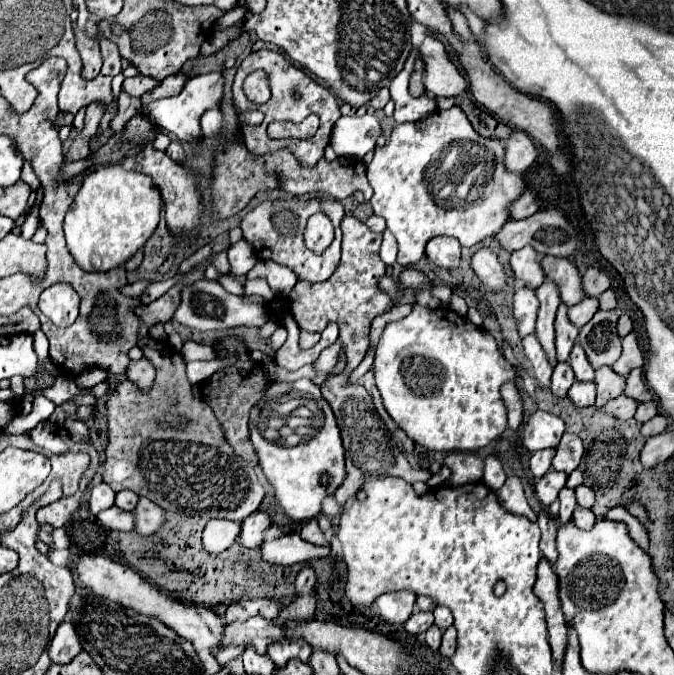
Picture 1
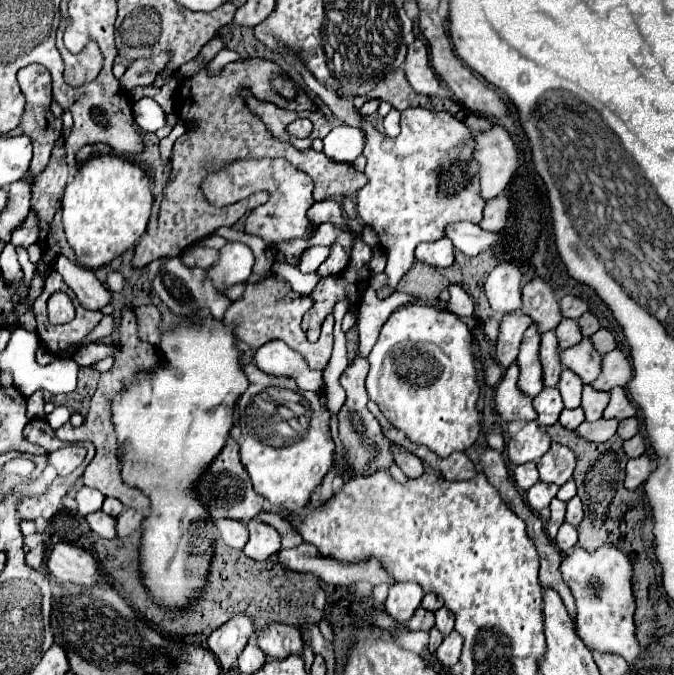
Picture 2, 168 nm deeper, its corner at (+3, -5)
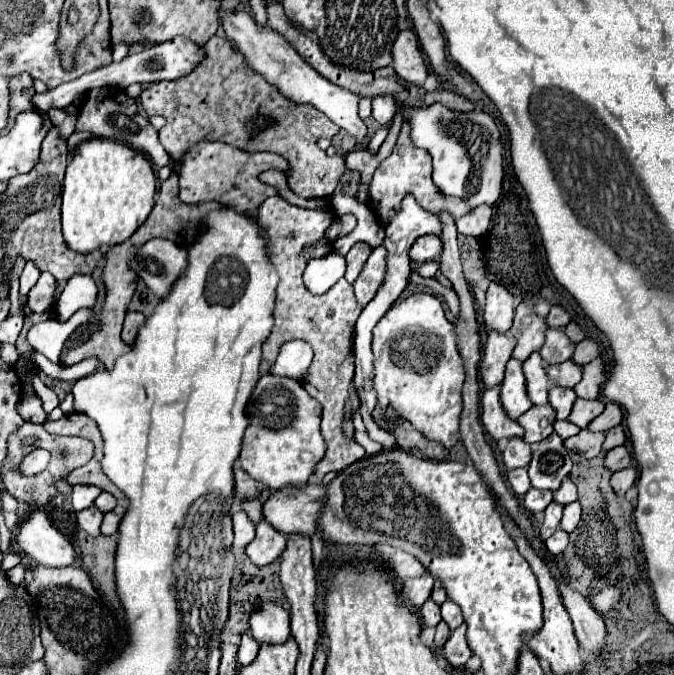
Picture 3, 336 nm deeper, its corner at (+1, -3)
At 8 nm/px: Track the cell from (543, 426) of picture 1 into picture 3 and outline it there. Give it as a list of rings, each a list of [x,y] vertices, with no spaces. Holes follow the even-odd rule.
[[[512,438],[512,440],[506,444],[506,450],[502,452],[502,460],[504,460],[504,466],[506,466],[508,470],[528,466],[530,458],[532,458],[530,444],[526,444],[522,438]]]

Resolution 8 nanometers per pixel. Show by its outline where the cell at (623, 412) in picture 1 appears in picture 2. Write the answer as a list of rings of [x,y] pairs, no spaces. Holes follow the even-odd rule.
[[[600,418],[596,422],[582,422],[576,428],[578,436],[588,442],[606,442],[616,434],[616,430],[618,430],[618,420],[608,420],[608,418]]]

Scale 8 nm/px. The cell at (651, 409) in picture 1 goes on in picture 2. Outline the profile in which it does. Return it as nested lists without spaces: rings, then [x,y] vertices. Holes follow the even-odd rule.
[[[626,418],[626,420],[620,420],[618,434],[620,434],[624,440],[632,438],[634,434],[638,434],[638,430],[640,430],[640,422],[638,422],[638,418]]]

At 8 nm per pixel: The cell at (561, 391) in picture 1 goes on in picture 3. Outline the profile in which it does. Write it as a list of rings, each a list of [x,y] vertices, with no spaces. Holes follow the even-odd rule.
[[[532,406],[526,414],[522,414],[520,424],[524,428],[524,442],[534,444],[538,440],[544,440],[548,434],[554,432],[552,424],[554,424],[554,412],[552,408],[546,406]]]

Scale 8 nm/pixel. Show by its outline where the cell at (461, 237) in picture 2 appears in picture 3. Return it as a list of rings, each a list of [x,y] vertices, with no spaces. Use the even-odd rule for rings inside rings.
[[[406,194],[402,204],[400,204],[400,212],[396,212],[396,216],[392,218],[392,222],[386,226],[386,240],[384,240],[384,248],[388,250],[386,254],[386,276],[384,276],[384,284],[382,288],[376,292],[376,296],[372,298],[372,302],[366,304],[366,308],[362,310],[358,322],[356,322],[356,336],[354,336],[354,354],[356,354],[356,374],[354,374],[354,388],[356,388],[356,394],[360,396],[360,402],[362,402],[362,408],[360,408],[360,414],[368,426],[368,432],[372,436],[372,440],[380,442],[384,446],[384,450],[394,450],[398,448],[396,442],[394,442],[394,436],[392,432],[386,432],[382,428],[376,426],[376,422],[372,420],[372,410],[376,406],[376,394],[372,390],[372,374],[374,374],[374,362],[372,362],[372,350],[370,350],[370,342],[372,342],[372,328],[376,326],[376,322],[388,312],[388,308],[398,300],[398,296],[402,294],[402,290],[406,288],[408,284],[408,276],[410,276],[410,246],[412,242],[418,238],[418,236],[424,236],[424,234],[440,234],[440,220],[424,210],[414,198],[412,194]]]

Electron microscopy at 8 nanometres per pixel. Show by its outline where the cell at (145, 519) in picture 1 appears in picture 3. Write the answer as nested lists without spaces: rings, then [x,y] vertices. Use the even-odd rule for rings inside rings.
[[[118,504],[114,510],[110,510],[108,514],[104,514],[104,520],[102,520],[100,532],[102,532],[104,536],[112,536],[112,534],[116,534],[118,524],[120,524],[124,512],[126,512],[126,504]]]

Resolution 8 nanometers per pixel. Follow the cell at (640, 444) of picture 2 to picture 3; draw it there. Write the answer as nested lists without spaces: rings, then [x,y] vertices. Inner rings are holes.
[[[618,446],[614,450],[610,450],[606,456],[604,456],[604,468],[612,470],[612,472],[618,472],[618,470],[624,470],[632,464],[632,458],[628,454],[628,450],[624,446]]]

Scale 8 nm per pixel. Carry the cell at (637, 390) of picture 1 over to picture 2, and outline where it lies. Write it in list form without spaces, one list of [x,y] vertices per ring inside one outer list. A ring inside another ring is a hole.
[[[618,386],[618,388],[612,388],[610,390],[610,404],[604,410],[604,416],[606,418],[624,420],[624,418],[636,416],[636,412],[638,412],[638,408],[628,400],[624,386]]]

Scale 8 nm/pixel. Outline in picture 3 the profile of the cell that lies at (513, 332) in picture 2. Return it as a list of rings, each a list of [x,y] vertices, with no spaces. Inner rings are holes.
[[[498,332],[488,334],[482,346],[482,358],[478,366],[480,382],[484,384],[484,388],[492,388],[502,382],[504,368],[506,368],[506,362],[510,360],[514,342],[516,340],[508,334],[498,334]]]

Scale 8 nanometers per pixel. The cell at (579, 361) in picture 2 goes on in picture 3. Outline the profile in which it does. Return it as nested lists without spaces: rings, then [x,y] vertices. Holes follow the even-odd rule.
[[[566,360],[562,364],[552,364],[546,368],[546,374],[550,378],[552,384],[562,386],[562,388],[572,388],[576,386],[576,382],[580,382],[582,378],[582,366]]]

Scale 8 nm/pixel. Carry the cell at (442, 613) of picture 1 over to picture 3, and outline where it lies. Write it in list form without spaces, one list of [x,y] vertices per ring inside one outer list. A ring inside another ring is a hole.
[[[446,600],[446,602],[442,604],[442,620],[450,626],[450,630],[456,630],[456,628],[464,622],[462,610],[456,606],[456,602]]]

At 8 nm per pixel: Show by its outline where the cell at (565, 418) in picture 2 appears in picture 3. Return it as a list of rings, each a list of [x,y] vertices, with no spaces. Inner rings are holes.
[[[560,420],[560,422],[554,422],[554,432],[562,438],[562,440],[566,440],[566,438],[570,438],[570,436],[576,436],[578,434],[578,426],[574,426],[572,422],[568,422],[568,420]]]

